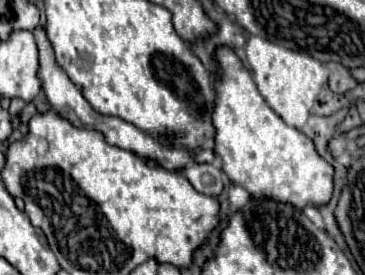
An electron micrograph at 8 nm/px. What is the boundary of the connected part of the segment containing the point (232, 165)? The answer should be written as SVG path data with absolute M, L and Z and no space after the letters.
M219 47L217 49L217 59L223 69L223 77L213 83L215 93L217 93L217 103L215 103L215 113L213 113L213 125L215 125L215 153L223 161L223 171L229 177L231 183L241 185L243 189L249 191L253 199L267 197L277 203L287 203L299 211L305 207L323 207L331 201L333 197L333 175L335 169L331 163L327 163L315 149L313 141L297 131L291 125L285 125L285 121L265 103L261 97L253 75L243 67L239 57L227 49Z

